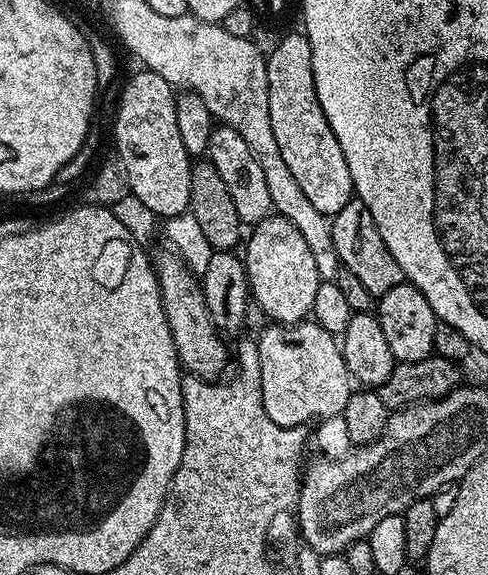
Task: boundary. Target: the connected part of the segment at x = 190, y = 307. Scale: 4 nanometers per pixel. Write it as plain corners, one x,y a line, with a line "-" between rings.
165,249
157,256
153,256
152,262
154,271
158,275
158,288
162,294
162,304
166,310
166,324
168,329
172,329
172,341
176,345
176,353
178,354
178,361
183,368
191,375
199,375
202,379
215,380
222,370
226,367
226,343
218,326
212,321
212,317
208,313
208,305
206,298
202,292
202,285
199,276
191,271
190,266
186,264
178,256
178,252
173,249

